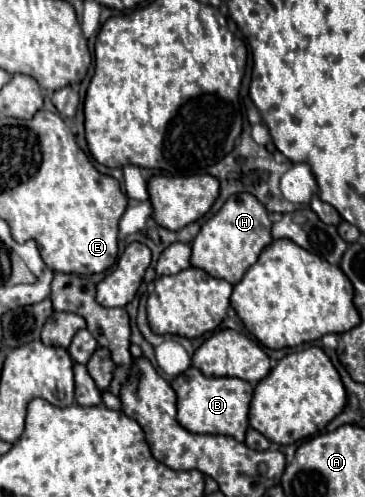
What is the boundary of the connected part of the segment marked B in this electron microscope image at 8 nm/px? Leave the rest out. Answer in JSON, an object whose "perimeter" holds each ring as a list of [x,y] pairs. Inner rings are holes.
{"perimeter":[[[191,367],[173,381],[177,393],[177,421],[191,433],[201,435],[225,435],[237,441],[245,441],[249,427],[249,403],[253,399],[251,383],[235,377],[205,377],[199,369]]]}

